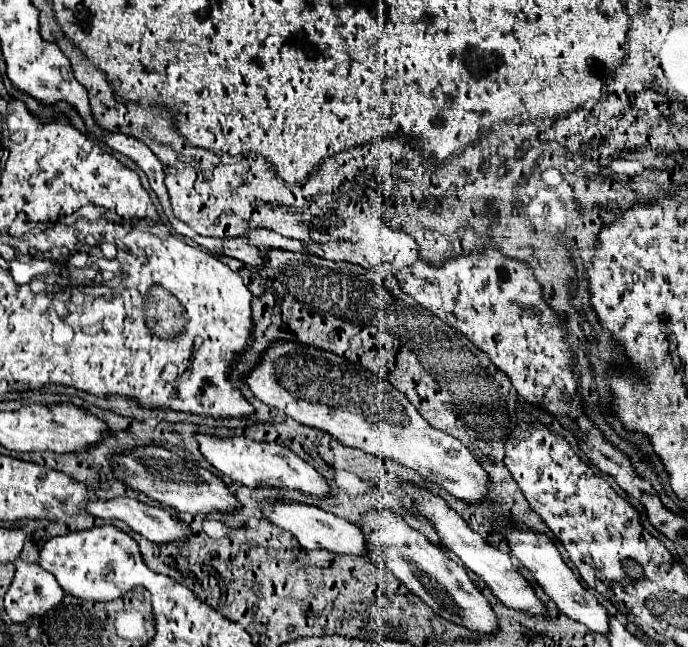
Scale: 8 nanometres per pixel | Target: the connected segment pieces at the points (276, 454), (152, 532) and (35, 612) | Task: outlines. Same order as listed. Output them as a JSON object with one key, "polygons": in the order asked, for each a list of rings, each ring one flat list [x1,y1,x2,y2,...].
{"polygons":[[[194,434,194,440,198,442,198,448,204,456,204,460,218,470,222,476,256,488,256,486,276,486,276,488,298,488,306,494,312,496,328,496,328,484,326,480,302,458,298,458,290,448,282,448,278,444,270,442,256,442,246,436,230,436,230,438,220,438,220,436,208,436,208,434]],[[112,498,112,500,96,500,88,502,86,510,94,518,118,518,124,520,134,532,144,538,164,544,172,540,182,540,190,536,190,528,170,516,166,508,144,504,136,498]],[[22,560,16,562,16,576,12,580,12,586,10,590,6,592,6,598,4,598,4,608,6,608,6,614,12,622,26,622,34,616,43,616,52,610,60,600,62,600,62,590,60,590,60,584,42,568,38,568,38,564,26,564]]]}

